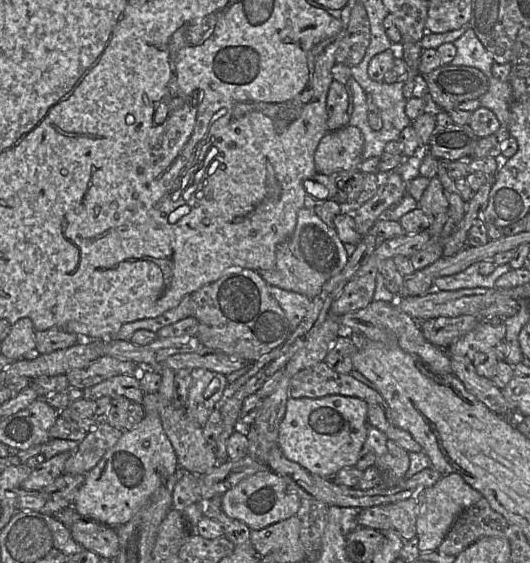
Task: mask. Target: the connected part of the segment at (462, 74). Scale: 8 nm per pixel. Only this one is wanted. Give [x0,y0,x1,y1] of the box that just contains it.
[423,65,489,111]

